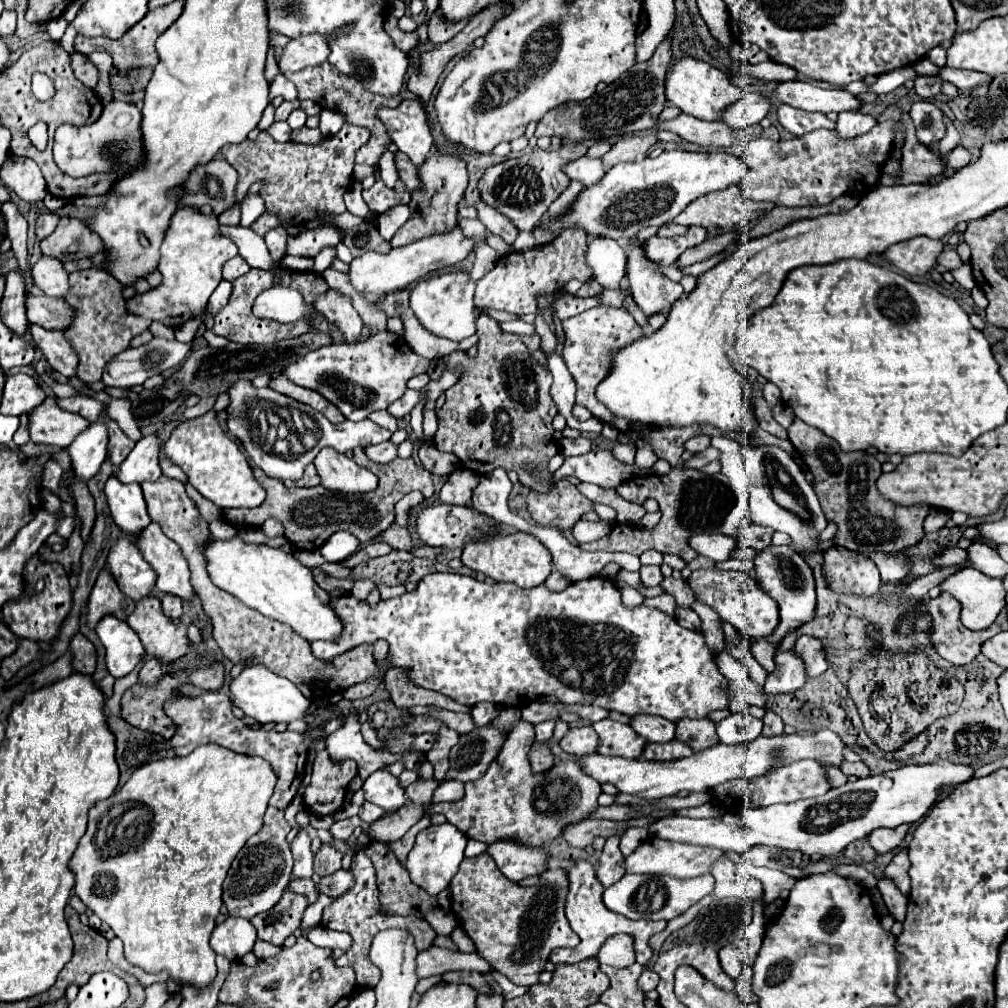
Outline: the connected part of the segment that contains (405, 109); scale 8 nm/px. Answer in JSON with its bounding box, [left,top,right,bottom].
[378,100,432,166]

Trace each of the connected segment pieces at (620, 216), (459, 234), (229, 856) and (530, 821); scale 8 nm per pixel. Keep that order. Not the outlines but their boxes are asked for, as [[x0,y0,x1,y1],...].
[[542,152,744,240],[350,226,476,292],[70,744,276,988],[428,722,600,846]]

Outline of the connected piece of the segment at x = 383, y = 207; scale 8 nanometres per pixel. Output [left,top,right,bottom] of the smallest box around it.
[364,164,410,214]

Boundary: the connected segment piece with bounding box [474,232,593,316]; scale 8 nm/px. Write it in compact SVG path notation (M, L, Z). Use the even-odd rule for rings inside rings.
M566 232L566 236L558 236L552 244L544 244L544 248L532 248L528 252L511 252L496 262L494 270L490 270L484 278L476 282L476 306L478 308L496 308L510 314L534 314L538 310L536 294L558 294L564 290L566 282L578 278L587 282L593 278L593 272L586 264L587 236L582 232Z

